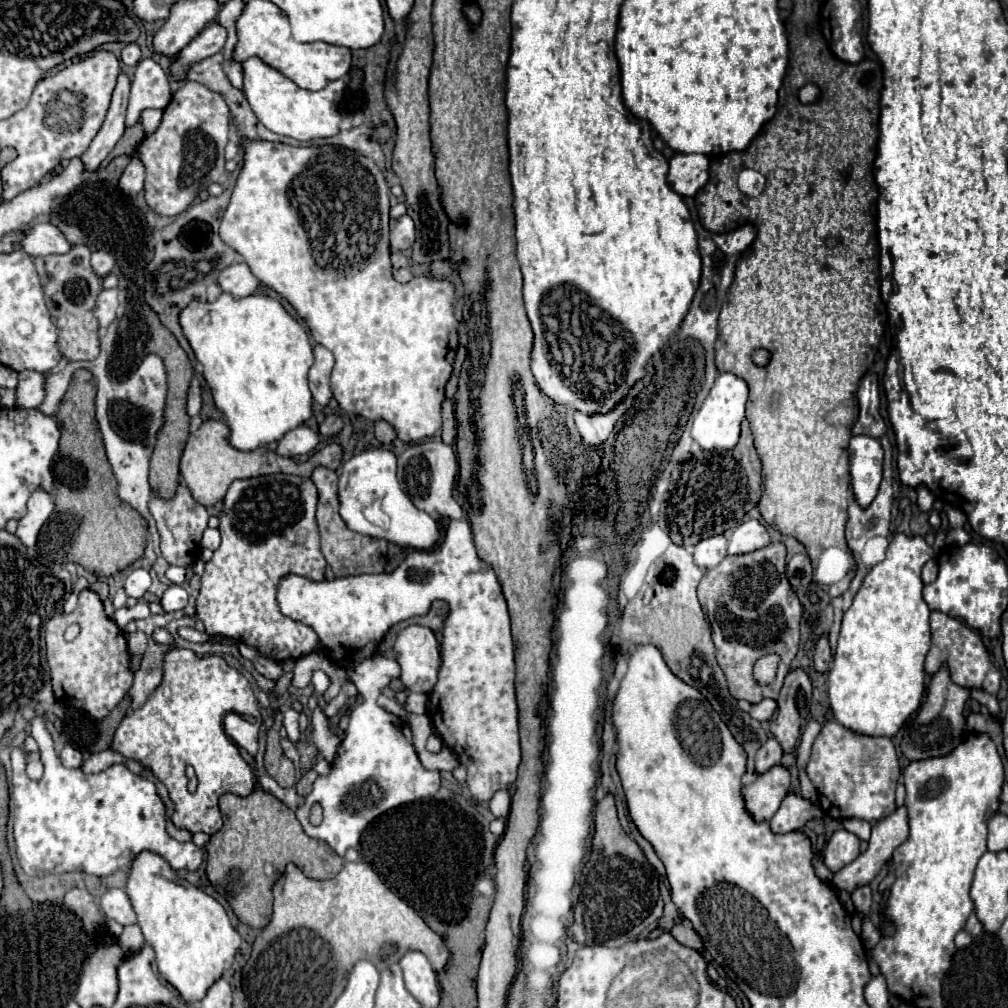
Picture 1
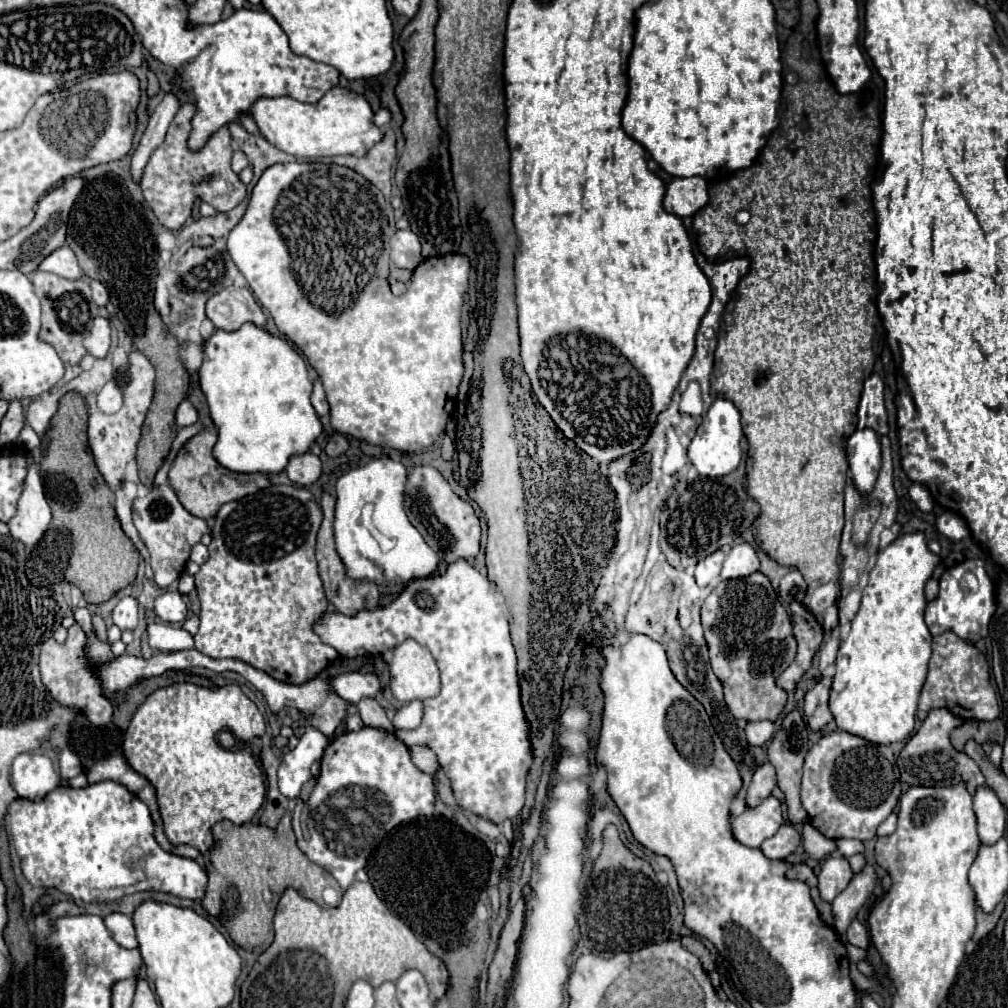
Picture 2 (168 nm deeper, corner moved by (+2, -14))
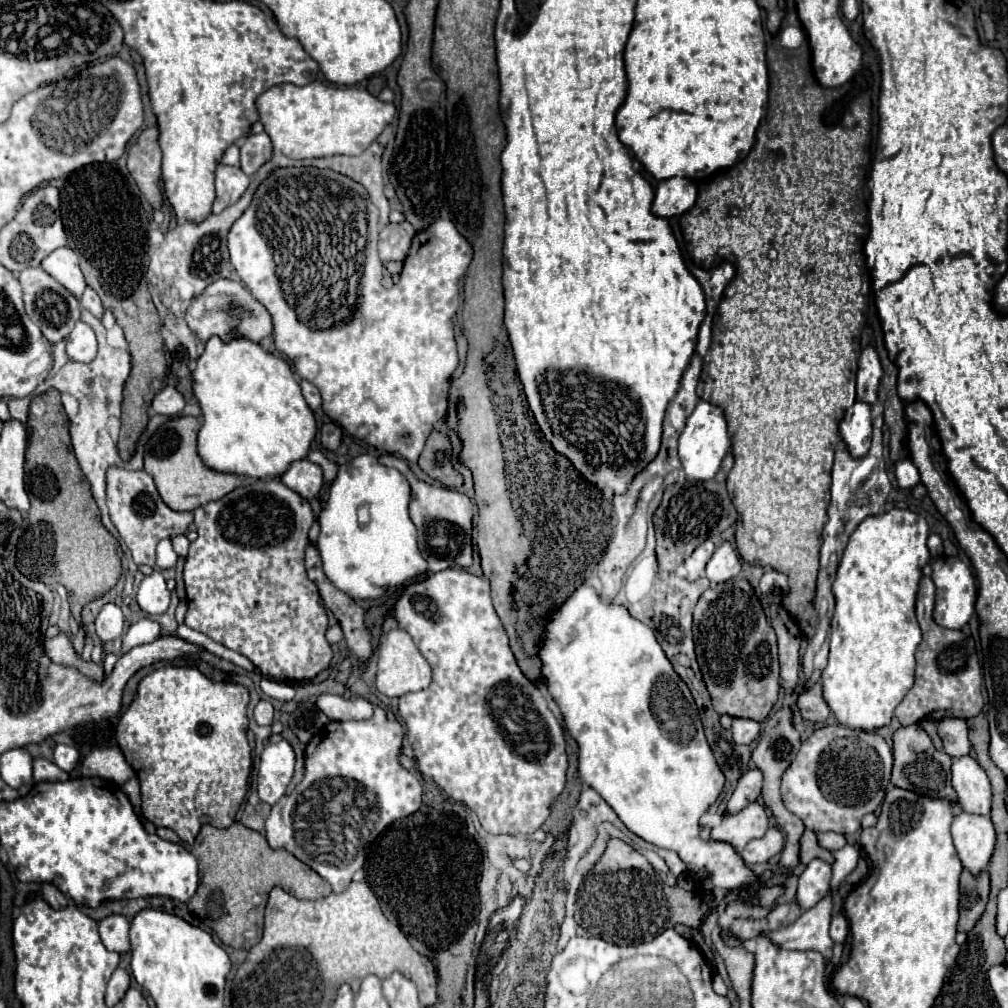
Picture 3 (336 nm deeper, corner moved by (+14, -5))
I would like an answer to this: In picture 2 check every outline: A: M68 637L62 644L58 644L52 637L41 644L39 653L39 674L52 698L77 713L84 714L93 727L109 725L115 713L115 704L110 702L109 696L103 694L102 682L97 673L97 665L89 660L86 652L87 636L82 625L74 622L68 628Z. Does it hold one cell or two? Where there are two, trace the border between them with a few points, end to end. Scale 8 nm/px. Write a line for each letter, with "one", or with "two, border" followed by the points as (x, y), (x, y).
A: one

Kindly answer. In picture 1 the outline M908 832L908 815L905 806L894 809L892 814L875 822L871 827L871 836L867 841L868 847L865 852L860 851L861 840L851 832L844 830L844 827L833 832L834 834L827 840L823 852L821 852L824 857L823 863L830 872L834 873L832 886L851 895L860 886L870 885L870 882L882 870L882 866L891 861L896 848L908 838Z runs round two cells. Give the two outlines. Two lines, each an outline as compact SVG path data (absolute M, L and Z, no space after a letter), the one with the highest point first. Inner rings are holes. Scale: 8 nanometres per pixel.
M905 806L894 809L894 812L889 816L885 816L882 820L875 822L871 827L871 836L867 841L868 847L865 852L861 852L856 860L852 861L845 868L841 868L839 872L833 874L834 879L832 886L844 890L848 894L852 894L854 890L860 886L870 885L875 876L882 870L882 866L891 861L896 848L908 838L909 826L908 815Z
M844 827L833 832L825 844L823 852L821 852L823 863L828 867L830 872L839 872L841 868L845 868L856 857L860 855L861 840L851 834Z

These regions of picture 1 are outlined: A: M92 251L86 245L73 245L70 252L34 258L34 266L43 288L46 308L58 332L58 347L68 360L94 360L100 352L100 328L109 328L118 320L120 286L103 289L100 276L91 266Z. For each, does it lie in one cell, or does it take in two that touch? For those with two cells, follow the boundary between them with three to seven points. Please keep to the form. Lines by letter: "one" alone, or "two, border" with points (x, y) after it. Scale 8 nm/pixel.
A: two, border (102, 288), (97, 294), (93, 310), (93, 316), (100, 327)

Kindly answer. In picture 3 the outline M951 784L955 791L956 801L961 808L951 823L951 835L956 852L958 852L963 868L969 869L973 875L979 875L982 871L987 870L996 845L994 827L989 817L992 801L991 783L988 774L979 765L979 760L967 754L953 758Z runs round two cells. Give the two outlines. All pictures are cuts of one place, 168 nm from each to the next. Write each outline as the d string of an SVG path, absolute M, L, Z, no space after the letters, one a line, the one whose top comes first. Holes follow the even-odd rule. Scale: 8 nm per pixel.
M970 754L953 758L951 784L961 810L990 816L992 791L988 774Z
M959 810L951 823L951 835L963 868L973 875L987 870L996 845L991 817Z

